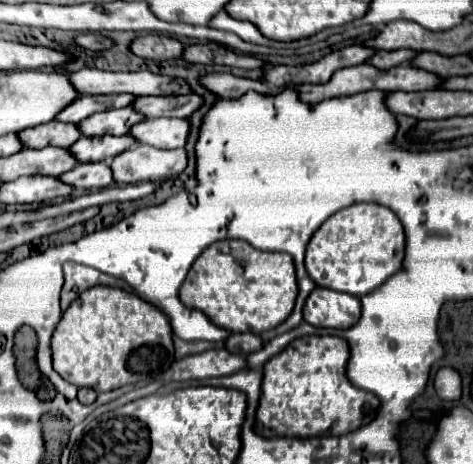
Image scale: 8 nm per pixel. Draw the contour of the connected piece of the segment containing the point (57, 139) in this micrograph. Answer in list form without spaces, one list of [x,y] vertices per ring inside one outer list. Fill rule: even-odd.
[[[51,121],[51,123],[37,125],[37,127],[29,127],[19,133],[21,143],[25,143],[25,147],[35,147],[35,149],[43,149],[47,145],[69,149],[79,137],[81,137],[79,125],[61,123],[61,121]]]

